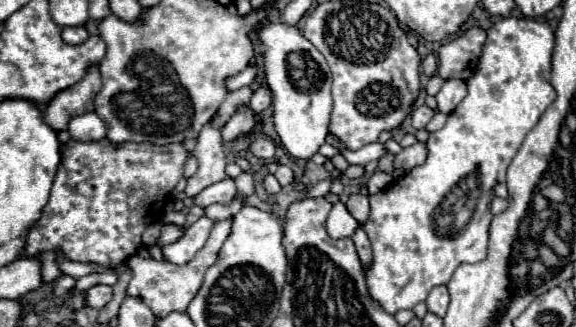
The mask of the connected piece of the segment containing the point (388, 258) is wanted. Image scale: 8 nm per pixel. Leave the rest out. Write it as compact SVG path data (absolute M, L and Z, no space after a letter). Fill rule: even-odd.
M507 17L487 31L487 43L479 59L479 71L467 79L465 99L449 113L443 129L429 135L427 159L396 181L387 192L369 195L371 215L363 223L373 247L373 265L365 271L369 295L387 311L413 309L425 301L437 285L447 285L459 263L477 263L487 257L487 237L493 213L489 209L495 197L493 187L505 183L505 171L519 151L525 135L537 125L545 109L555 101L557 93L551 85L551 59L555 35L549 23L537 19Z

